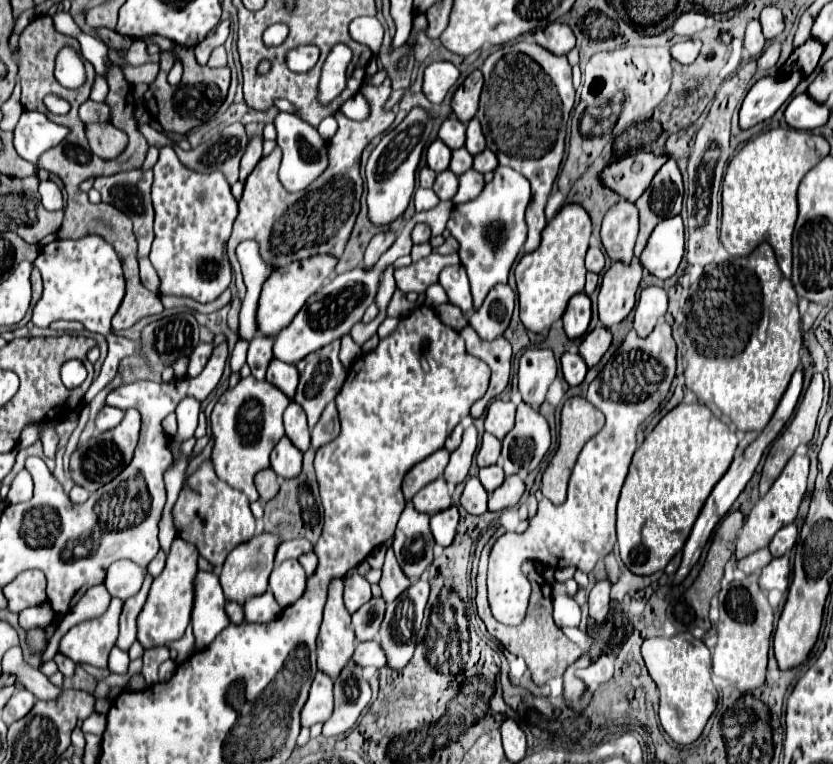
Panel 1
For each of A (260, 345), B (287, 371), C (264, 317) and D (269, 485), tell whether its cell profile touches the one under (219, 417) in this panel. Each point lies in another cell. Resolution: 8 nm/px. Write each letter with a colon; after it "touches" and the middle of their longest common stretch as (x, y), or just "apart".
A: touches (257, 378)
B: touches (278, 388)
C: apart
D: touches (255, 484)

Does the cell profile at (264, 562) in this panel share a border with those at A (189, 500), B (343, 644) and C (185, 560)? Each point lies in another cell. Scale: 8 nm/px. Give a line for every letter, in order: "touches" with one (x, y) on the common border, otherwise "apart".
A: touches (232, 550)
B: apart
C: apart

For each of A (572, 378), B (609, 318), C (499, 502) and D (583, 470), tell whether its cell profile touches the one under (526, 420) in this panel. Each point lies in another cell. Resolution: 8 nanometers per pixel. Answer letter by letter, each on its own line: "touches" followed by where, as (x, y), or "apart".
A: apart
B: apart
C: touches (516, 475)
D: apart

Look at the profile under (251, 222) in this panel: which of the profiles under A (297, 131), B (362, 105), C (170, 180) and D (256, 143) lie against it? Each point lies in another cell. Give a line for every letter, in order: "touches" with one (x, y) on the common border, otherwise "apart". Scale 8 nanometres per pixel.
A: touches (310, 183)
B: touches (366, 117)
C: touches (228, 239)
D: touches (253, 168)

